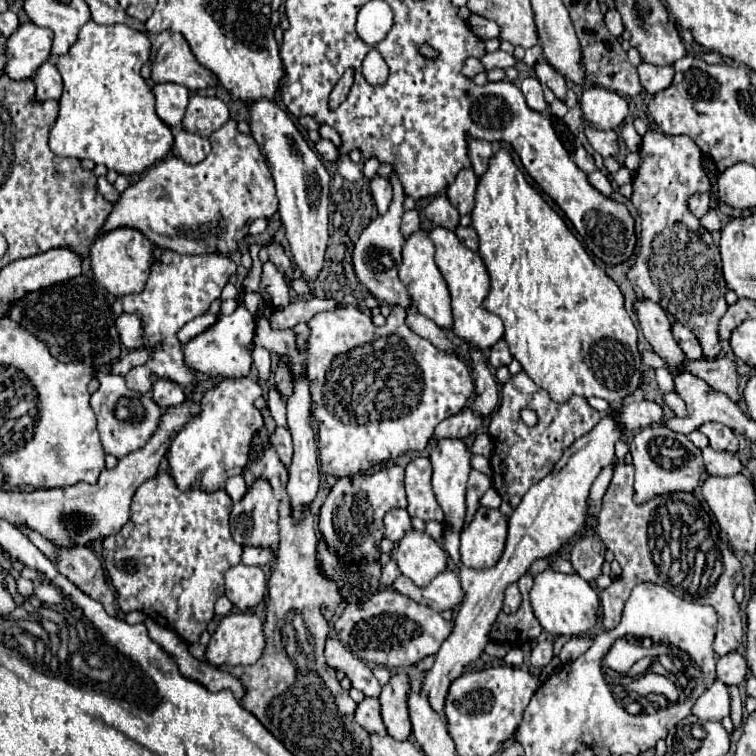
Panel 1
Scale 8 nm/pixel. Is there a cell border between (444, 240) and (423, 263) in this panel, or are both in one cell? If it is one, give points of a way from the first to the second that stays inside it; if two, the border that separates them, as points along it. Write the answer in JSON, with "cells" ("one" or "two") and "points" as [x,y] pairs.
{"cells":"two","points":[[427,229],[428,238],[431,238],[435,246],[435,263],[443,274],[450,291],[451,313],[453,316],[451,332]]}

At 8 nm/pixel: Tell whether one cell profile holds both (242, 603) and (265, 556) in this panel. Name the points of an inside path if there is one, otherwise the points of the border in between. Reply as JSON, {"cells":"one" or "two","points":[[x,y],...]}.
{"cells":"two","points":[[242,562],[248,566],[257,566],[265,568]]}

